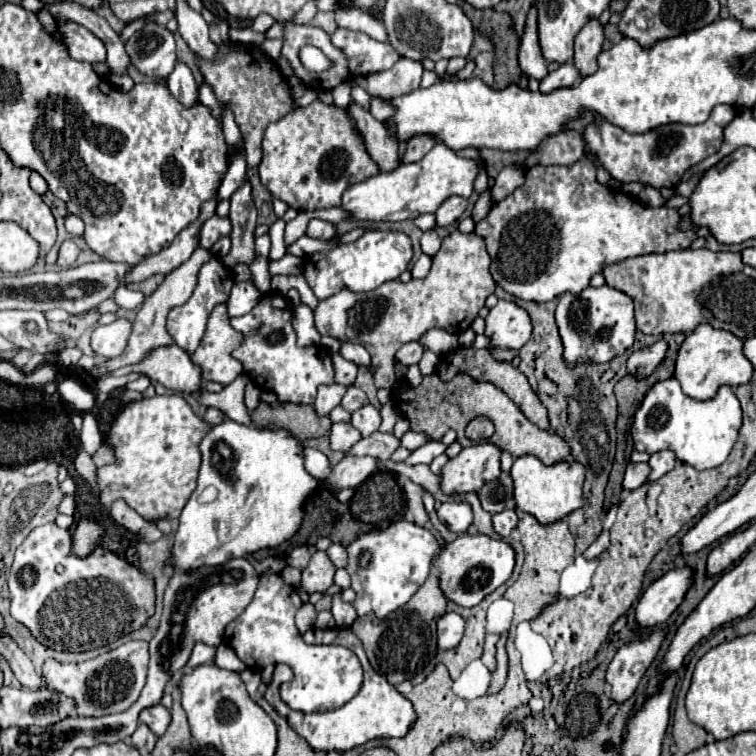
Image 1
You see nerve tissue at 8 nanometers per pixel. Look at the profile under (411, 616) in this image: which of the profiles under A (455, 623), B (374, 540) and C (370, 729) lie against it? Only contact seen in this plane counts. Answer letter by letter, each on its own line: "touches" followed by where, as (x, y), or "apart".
A: touches (435, 629)
B: touches (399, 606)
C: touches (368, 659)

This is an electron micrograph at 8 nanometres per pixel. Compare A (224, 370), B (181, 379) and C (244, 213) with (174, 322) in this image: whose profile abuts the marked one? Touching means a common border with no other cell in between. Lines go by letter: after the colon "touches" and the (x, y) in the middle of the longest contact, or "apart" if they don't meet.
A: touches (205, 327)
B: touches (182, 348)
C: touches (224, 264)

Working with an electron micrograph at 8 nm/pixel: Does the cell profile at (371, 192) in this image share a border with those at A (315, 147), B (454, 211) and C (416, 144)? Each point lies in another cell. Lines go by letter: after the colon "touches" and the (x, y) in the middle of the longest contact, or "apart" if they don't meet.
A: touches (352, 183)
B: touches (447, 198)
C: touches (422, 157)

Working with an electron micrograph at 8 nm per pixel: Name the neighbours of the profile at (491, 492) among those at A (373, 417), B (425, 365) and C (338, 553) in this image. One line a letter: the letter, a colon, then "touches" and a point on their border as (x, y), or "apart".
A: apart
B: apart
C: apart

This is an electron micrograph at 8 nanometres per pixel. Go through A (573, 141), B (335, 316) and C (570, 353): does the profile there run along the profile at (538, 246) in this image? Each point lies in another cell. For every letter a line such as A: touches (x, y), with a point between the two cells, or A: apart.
A: touches (556, 164)
B: touches (489, 256)
C: touches (573, 292)

